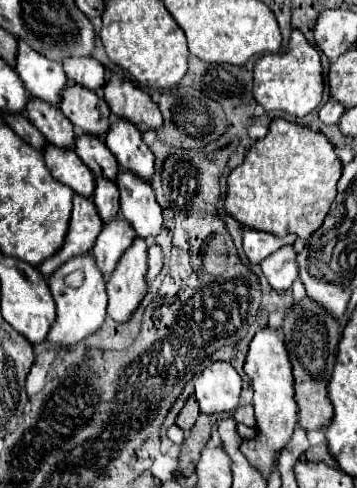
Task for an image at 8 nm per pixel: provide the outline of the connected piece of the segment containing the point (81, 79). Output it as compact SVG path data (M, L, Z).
M69 56L67 60L63 60L63 70L69 82L83 84L85 88L91 90L99 90L101 84L105 84L105 68L93 56L83 56L83 58Z

